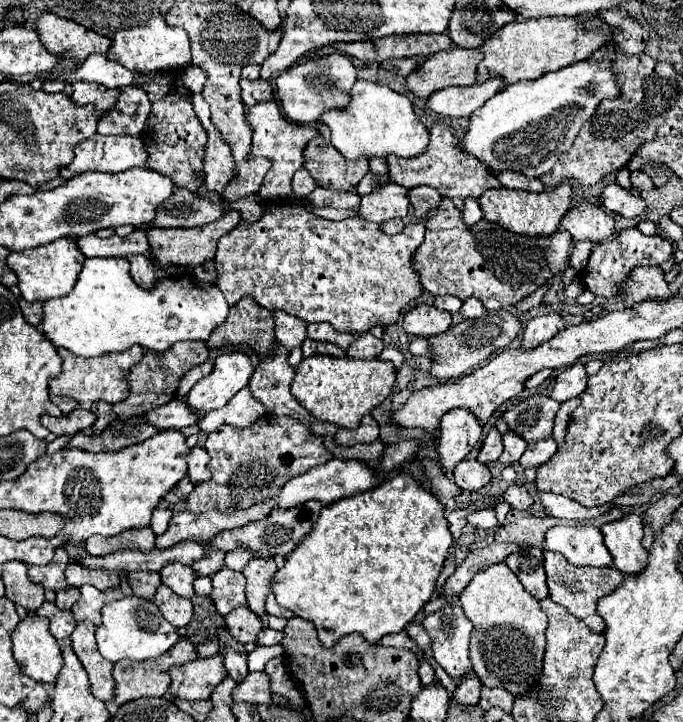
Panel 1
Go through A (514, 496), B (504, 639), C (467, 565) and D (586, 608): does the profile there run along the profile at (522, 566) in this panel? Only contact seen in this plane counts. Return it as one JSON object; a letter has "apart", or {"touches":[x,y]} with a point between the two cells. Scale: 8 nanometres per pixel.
{"A":"apart","B":{"touches":[520,582]},"C":{"touches":[514,552]},"D":{"touches":[545,573]}}

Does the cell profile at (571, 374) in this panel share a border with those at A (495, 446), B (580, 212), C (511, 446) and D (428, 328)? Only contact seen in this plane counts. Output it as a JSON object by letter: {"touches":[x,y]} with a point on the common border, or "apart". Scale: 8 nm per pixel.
{"A":"apart","B":"apart","C":"apart","D":"apart"}

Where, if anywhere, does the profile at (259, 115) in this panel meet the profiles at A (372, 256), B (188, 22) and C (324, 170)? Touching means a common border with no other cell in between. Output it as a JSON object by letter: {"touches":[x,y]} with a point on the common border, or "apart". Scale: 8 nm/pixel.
{"A":{"touches":[276,200]},"B":{"touches":[250,149]},"C":{"touches":[307,143]}}

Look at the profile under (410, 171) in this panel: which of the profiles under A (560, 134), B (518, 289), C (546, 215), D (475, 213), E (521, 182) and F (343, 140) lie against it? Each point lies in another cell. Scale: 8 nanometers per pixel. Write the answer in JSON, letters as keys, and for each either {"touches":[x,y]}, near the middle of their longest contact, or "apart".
{"A":{"touches":[475,158]},"B":{"touches":[453,203]},"C":{"touches":[489,188]},"D":{"touches":[466,198]},"E":{"touches":[499,180]},"F":{"touches":[414,156]}}

